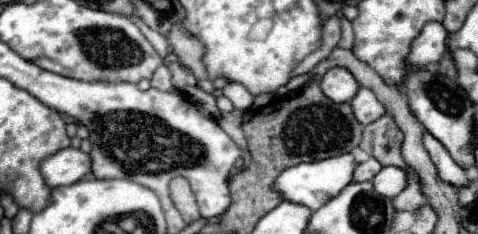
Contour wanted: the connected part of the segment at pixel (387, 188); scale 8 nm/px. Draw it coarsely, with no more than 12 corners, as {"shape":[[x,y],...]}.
{"shape":[[383,167],[373,189],[393,199],[407,185],[399,167]]}

